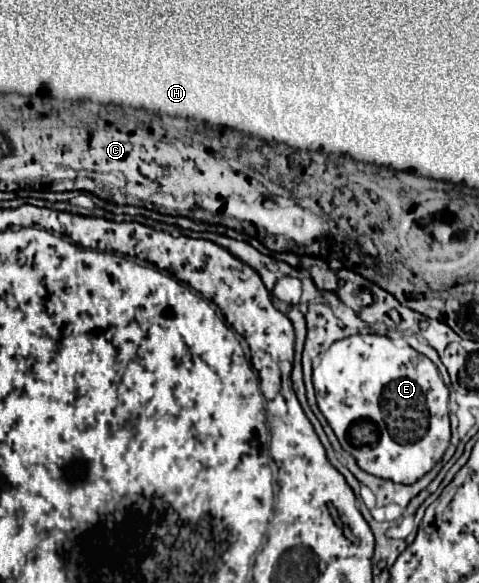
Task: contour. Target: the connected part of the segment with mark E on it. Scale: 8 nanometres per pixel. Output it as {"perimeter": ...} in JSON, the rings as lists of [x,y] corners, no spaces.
{"perimeter":[[[355,334],[343,338],[321,354],[319,364],[313,368],[313,386],[317,406],[333,428],[339,444],[373,476],[413,484],[441,460],[449,446],[449,390],[443,384],[437,366],[409,344],[399,346],[391,338],[379,334]]]}

